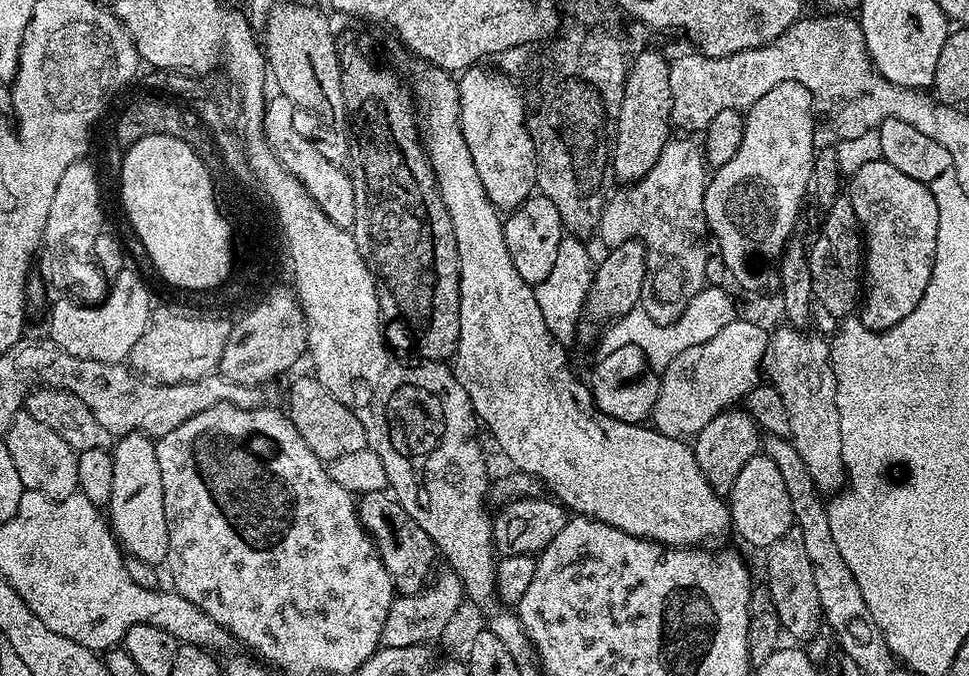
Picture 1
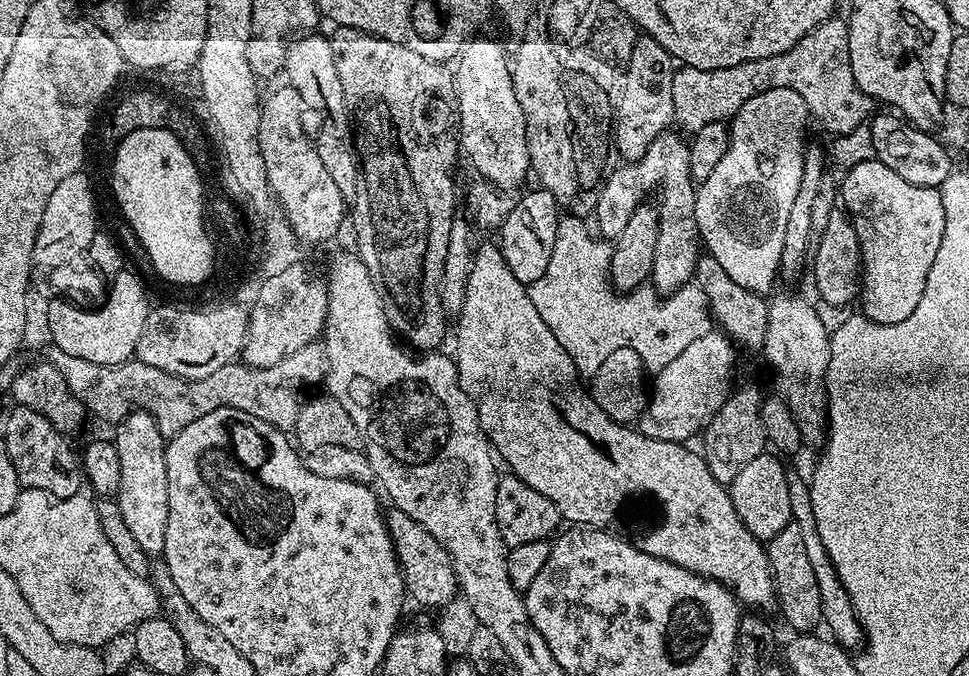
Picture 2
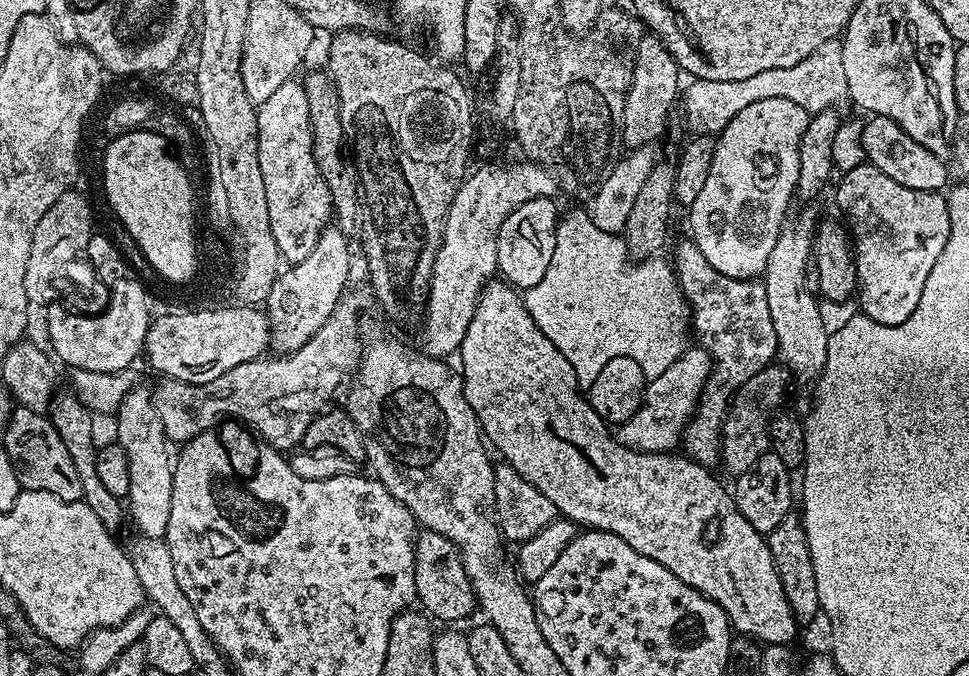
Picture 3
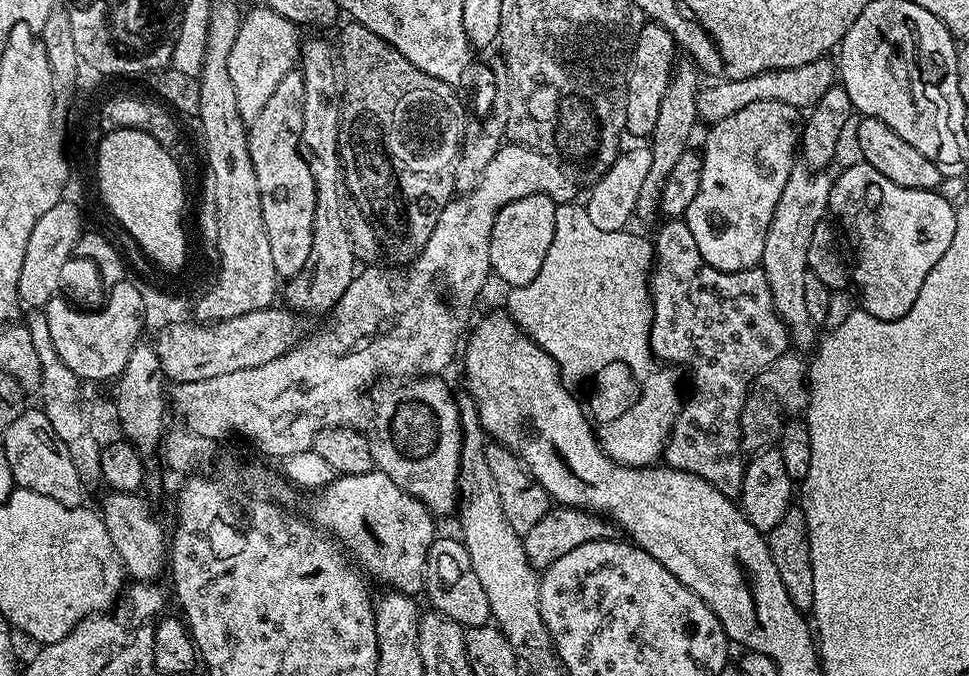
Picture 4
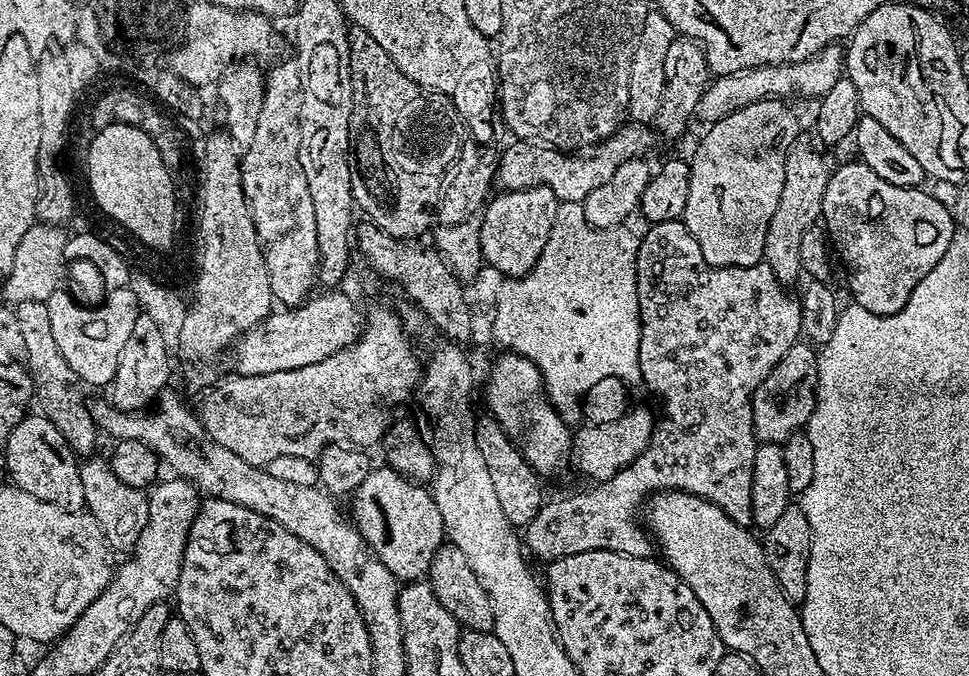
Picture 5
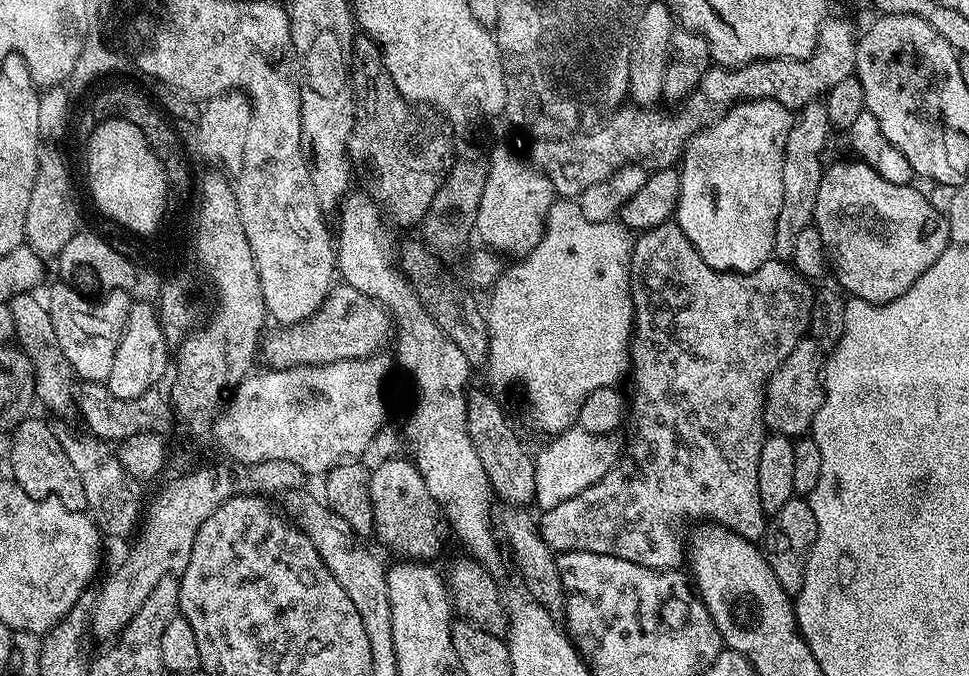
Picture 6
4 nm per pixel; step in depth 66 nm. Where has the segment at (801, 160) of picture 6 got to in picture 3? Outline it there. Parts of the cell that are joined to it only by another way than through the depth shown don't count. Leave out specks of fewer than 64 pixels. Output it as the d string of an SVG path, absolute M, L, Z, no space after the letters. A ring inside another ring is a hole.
M794 216L785 219L784 225L780 227L780 237L778 242L774 242L774 250L770 250L770 258L762 273L762 283L766 290L766 302L770 302L770 318L774 318L779 363L786 366L795 379L797 376L800 380L815 382L820 377L821 370L826 366L829 335L822 326L817 297L806 288L806 282L803 281L803 270L806 258L812 256L812 241L816 239L818 220L812 216Z

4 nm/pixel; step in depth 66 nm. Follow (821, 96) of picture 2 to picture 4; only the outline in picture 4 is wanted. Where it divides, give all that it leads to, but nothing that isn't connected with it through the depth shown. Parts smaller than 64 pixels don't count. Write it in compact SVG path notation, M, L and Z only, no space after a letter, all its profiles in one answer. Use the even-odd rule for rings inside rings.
M821 58L803 64L797 68L777 68L775 72L763 72L745 80L726 80L712 82L709 86L701 87L698 98L698 117L705 120L705 125L717 124L722 118L730 118L738 110L750 106L754 102L786 102L791 108L808 110L819 102L828 90L834 85L838 72L831 59Z

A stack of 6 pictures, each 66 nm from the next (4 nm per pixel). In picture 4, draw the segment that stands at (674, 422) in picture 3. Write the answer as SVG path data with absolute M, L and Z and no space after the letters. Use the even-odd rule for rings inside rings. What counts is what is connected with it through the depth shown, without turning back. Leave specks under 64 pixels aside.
M672 366L657 367L649 376L643 377L640 393L636 396L634 406L630 406L630 410L623 412L619 418L613 418L611 422L599 425L598 443L600 448L615 464L625 464L628 468L647 468L655 465L661 459L682 403L680 376L676 372L679 371Z

